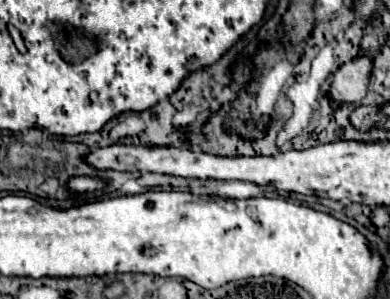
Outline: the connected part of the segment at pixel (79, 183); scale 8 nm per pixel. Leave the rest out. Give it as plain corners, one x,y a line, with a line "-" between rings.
80,176
80,178
72,178
68,182
68,188
74,192
90,192
96,188
102,188
102,178
88,178
88,176

